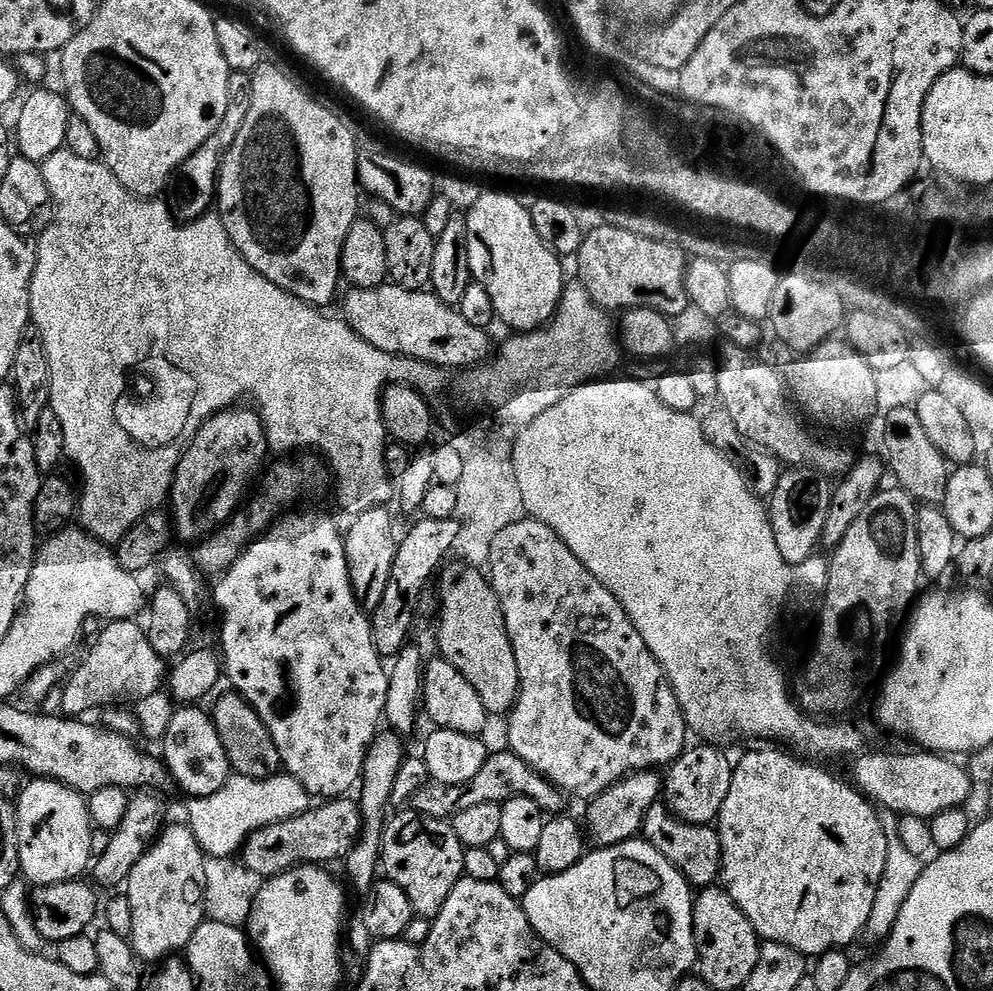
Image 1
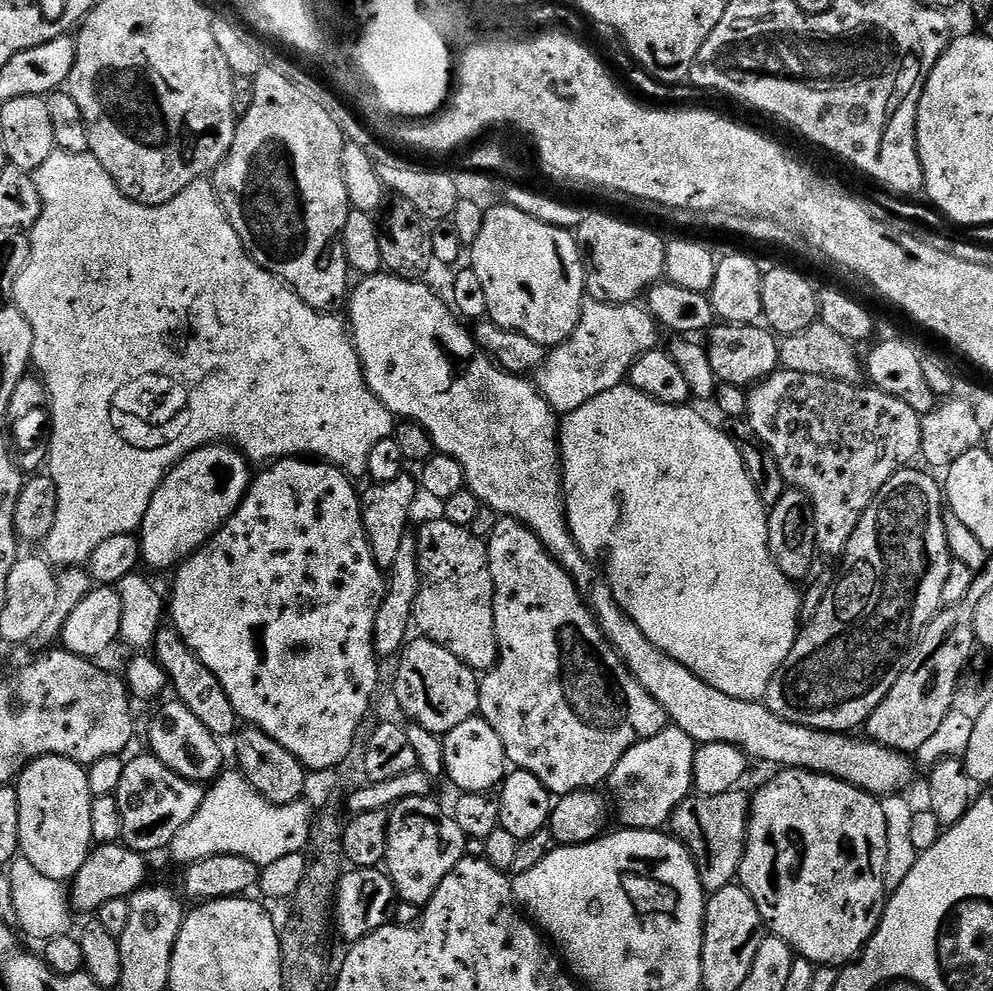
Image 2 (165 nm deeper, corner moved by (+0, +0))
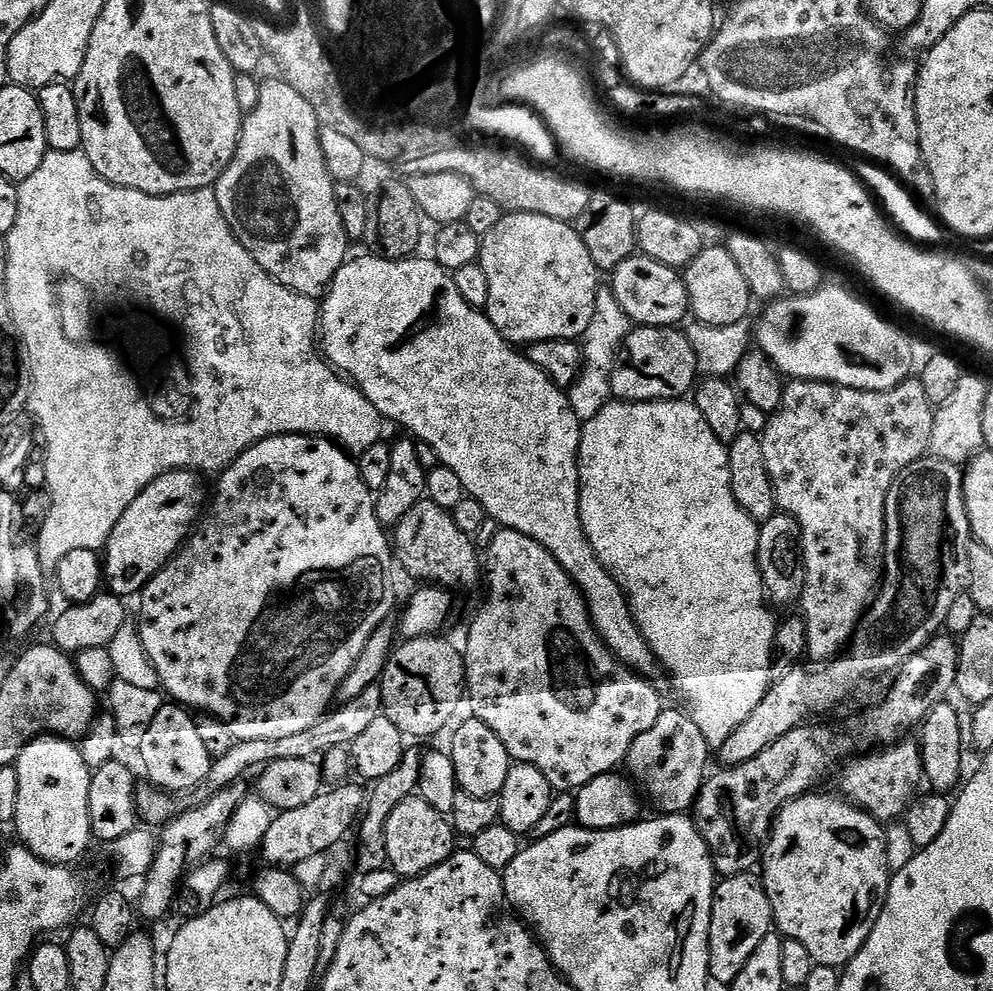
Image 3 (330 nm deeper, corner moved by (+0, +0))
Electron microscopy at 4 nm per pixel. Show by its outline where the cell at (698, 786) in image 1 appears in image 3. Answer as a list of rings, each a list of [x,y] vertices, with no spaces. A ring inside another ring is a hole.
[[[925,458],[902,469],[890,486],[884,507],[884,575],[875,600],[869,604],[864,619],[856,627],[856,634],[850,641],[850,650],[827,661],[823,666],[813,667],[816,668],[813,672],[805,666],[797,666],[779,677],[764,693],[754,714],[750,714],[750,718],[746,718],[746,722],[742,722],[742,726],[738,726],[738,730],[734,730],[734,734],[730,734],[730,738],[719,745],[721,765],[736,768],[742,762],[750,762],[750,758],[762,754],[766,746],[782,738],[790,729],[801,727],[807,721],[804,720],[807,716],[838,707],[843,700],[850,699],[856,688],[862,687],[867,680],[883,672],[891,673],[899,669],[908,657],[922,650],[922,646],[926,646],[943,629],[940,627],[947,622],[956,599],[968,587],[968,545],[972,539],[972,527],[964,501],[961,465]]]

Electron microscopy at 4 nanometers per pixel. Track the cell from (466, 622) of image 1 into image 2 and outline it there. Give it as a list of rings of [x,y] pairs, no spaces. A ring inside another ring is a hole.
[[[443,518],[428,520],[418,531],[416,554],[420,561],[420,585],[414,602],[412,619],[421,637],[432,640],[438,646],[450,650],[454,658],[462,661],[477,674],[489,672],[500,659],[500,643],[494,630],[494,586],[488,565],[488,546],[481,537],[475,536],[471,527],[455,524]]]

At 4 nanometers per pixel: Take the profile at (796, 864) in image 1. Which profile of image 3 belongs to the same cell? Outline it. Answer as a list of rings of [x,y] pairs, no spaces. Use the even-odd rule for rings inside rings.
[[[833,794],[833,796],[816,795],[802,795],[797,800],[791,800],[789,804],[785,804],[777,812],[776,820],[772,823],[772,834],[768,837],[768,842],[764,846],[762,879],[766,894],[770,898],[772,918],[779,935],[794,942],[802,942],[802,946],[806,946],[806,950],[810,950],[810,958],[815,960],[817,964],[825,964],[840,970],[851,962],[854,954],[858,954],[858,950],[862,950],[866,938],[870,938],[870,930],[874,930],[874,926],[880,917],[880,911],[884,908],[884,900],[888,896],[888,882],[890,879],[890,871],[888,872],[888,840],[884,837],[885,825],[881,821],[875,820],[863,808],[849,804],[847,799],[836,794]]]

